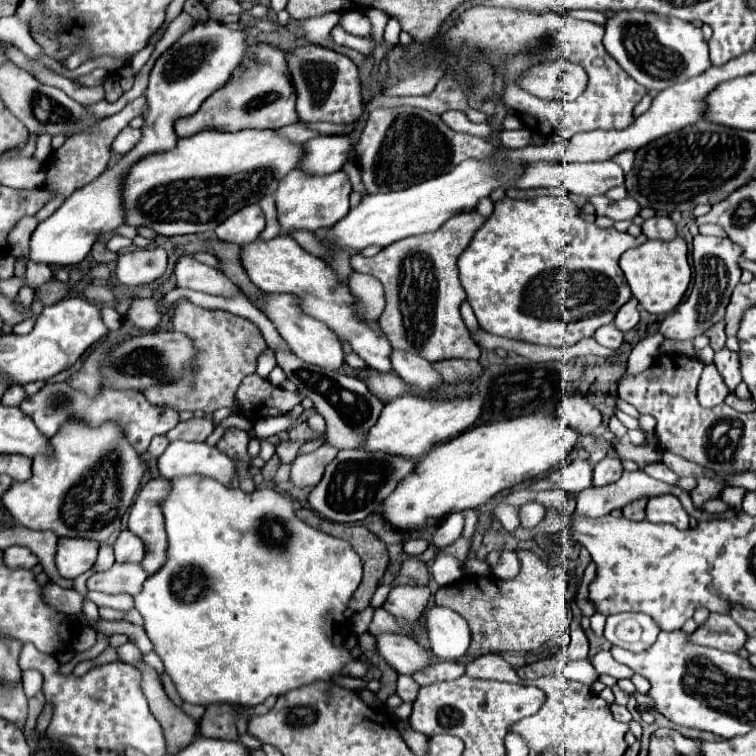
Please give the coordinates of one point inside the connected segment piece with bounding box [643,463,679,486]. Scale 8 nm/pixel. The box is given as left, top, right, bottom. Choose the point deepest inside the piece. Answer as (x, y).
(659, 471)

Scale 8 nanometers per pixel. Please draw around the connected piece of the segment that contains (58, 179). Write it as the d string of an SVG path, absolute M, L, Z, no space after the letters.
M140 96L140 98L132 100L132 102L128 102L118 114L108 116L106 122L102 122L102 130L98 130L98 134L92 134L92 136L90 134L82 134L82 138L70 138L70 140L66 140L60 146L60 150L52 152L52 158L46 162L46 180L44 180L42 188L46 188L50 192L54 190L54 198L46 206L42 206L38 210L38 214L36 214L38 220L46 220L48 216L52 216L70 194L74 194L82 186L90 184L92 180L96 180L106 170L108 160L110 160L110 144L112 144L112 140L118 136L118 132L122 128L128 126L128 122L132 118L142 114L144 106L146 106L146 98Z

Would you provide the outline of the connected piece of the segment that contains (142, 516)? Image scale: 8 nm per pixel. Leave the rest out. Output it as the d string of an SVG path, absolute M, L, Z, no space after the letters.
M164 478L150 480L140 488L134 504L130 506L128 530L138 534L146 544L146 556L142 566L148 574L154 574L166 560L166 532L162 518L162 502L170 494L170 482Z

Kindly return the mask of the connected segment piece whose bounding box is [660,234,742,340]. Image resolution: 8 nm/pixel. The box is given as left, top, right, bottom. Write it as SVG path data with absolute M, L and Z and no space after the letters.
M694 236L692 242L692 260L694 260L694 288L686 302L682 302L674 314L666 316L660 332L666 338L674 340L690 340L694 336L704 334L706 328L720 322L724 318L726 306L730 302L730 294L734 286L740 282L740 258L742 258L742 246L734 244L730 238L718 238L718 236Z

